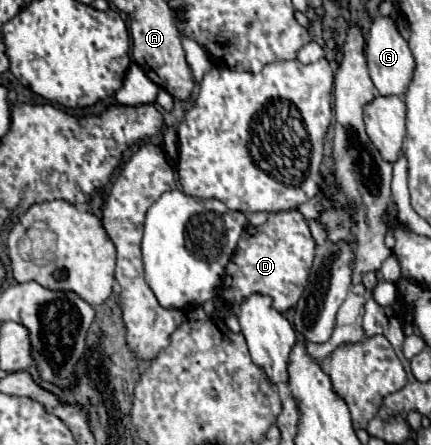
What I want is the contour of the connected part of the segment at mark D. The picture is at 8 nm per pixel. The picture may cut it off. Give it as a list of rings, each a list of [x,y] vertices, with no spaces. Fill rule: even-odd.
[[[284,211],[270,215],[266,223],[258,227],[248,227],[238,247],[226,267],[226,277],[222,285],[222,299],[228,305],[238,305],[238,299],[246,295],[246,291],[262,291],[274,299],[274,307],[286,313],[294,307],[306,287],[306,279],[314,259],[314,239],[306,225],[306,219],[300,211]]]

